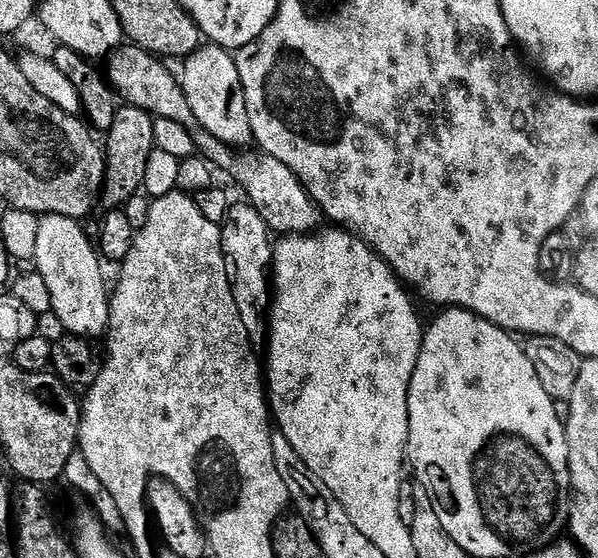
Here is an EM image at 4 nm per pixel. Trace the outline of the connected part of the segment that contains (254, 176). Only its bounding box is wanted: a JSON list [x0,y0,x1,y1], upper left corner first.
[107,46,323,236]

